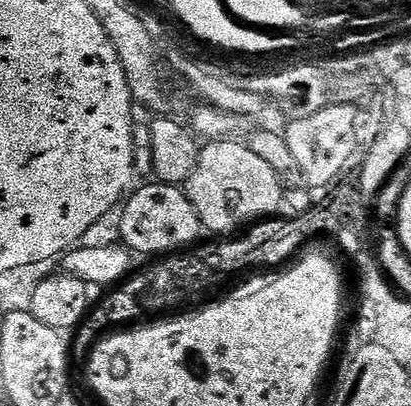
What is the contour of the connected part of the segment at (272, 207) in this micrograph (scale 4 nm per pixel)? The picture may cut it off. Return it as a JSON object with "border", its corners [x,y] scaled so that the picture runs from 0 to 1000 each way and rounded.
{"border":[[[545,342],[496,355],[487,365],[484,387],[474,394],[474,409],[465,414],[465,429],[450,451],[453,480],[470,500],[479,530],[494,544],[496,567],[506,576],[569,576],[584,559],[599,557],[623,539],[657,537],[650,532],[674,522],[679,505],[684,510],[691,502],[691,468],[667,414],[655,411],[633,384],[620,382],[601,352],[579,357],[577,350],[579,345],[572,342]]]}

